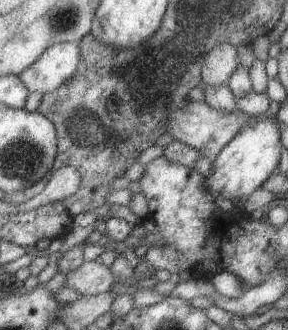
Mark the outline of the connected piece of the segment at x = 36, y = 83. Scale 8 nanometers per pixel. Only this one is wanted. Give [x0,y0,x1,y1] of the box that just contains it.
[16,42,80,95]

